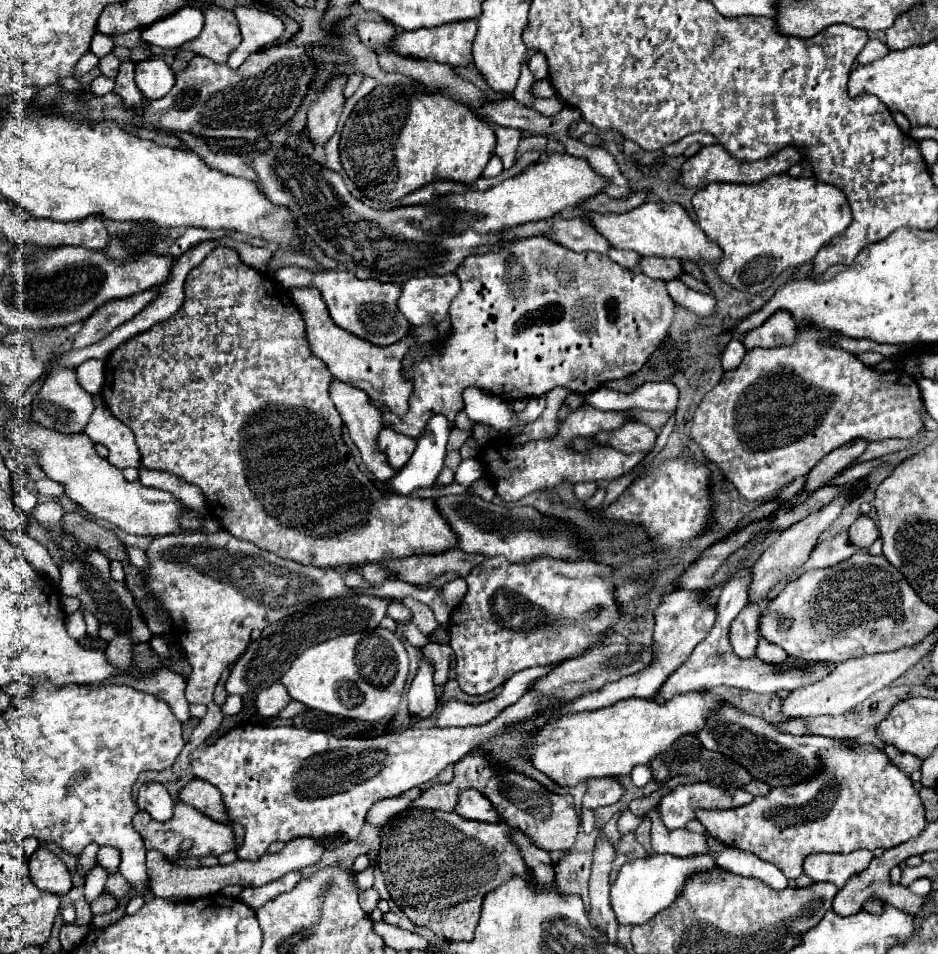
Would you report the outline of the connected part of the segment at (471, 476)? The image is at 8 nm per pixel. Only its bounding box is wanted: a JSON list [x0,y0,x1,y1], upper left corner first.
[454,458,484,486]

